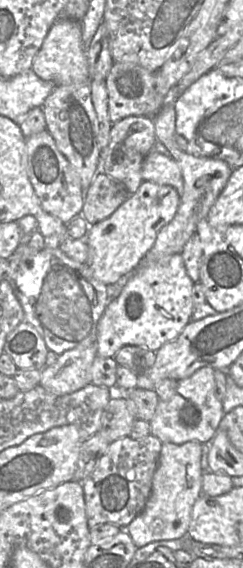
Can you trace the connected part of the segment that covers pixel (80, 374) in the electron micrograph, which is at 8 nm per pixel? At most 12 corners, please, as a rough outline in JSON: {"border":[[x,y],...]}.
{"border":[[97,340],[41,370],[40,385],[66,395],[91,384]]}

